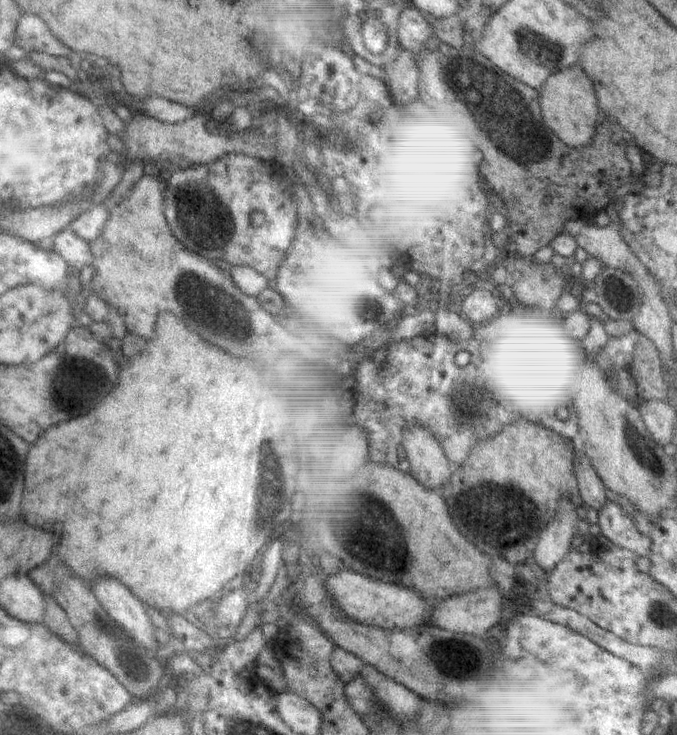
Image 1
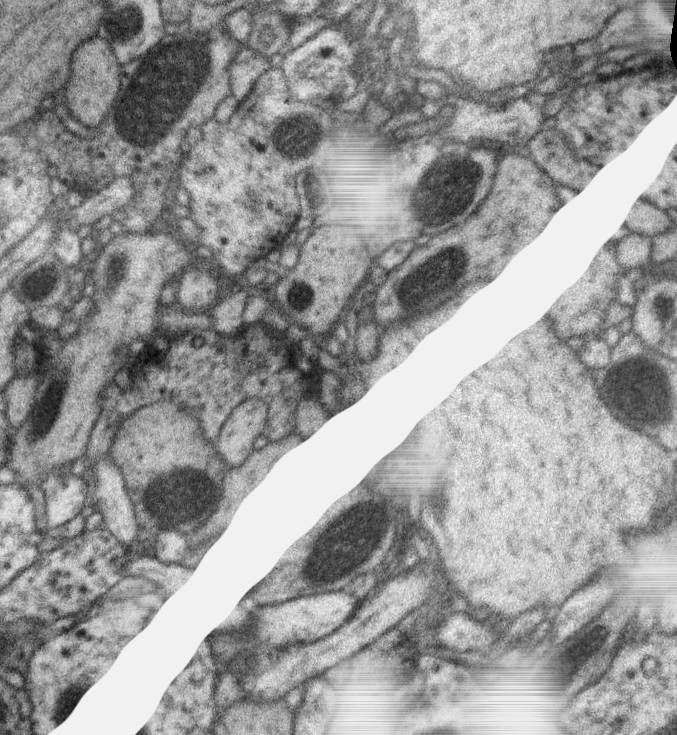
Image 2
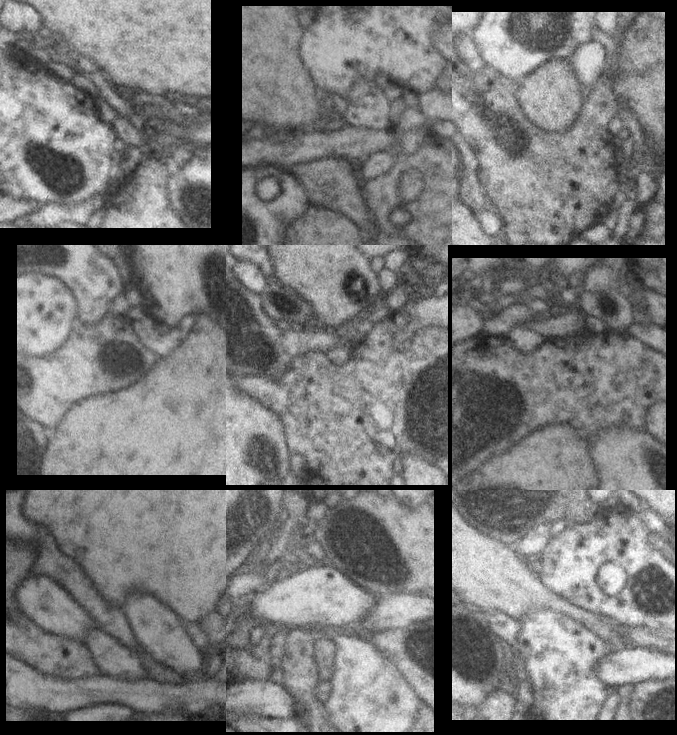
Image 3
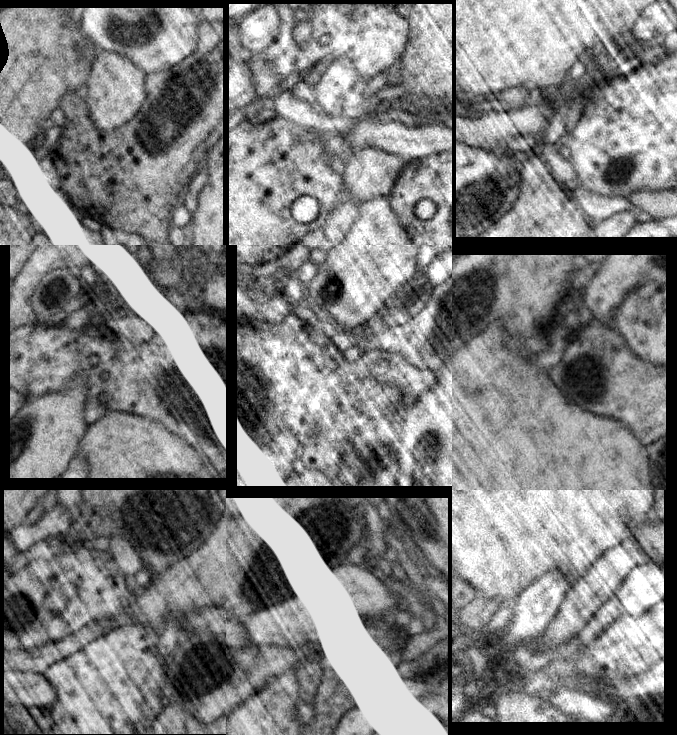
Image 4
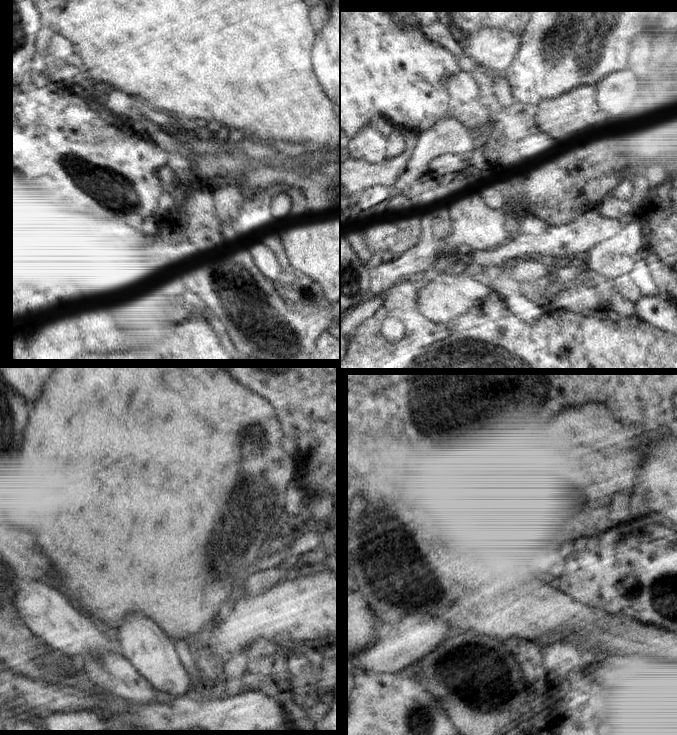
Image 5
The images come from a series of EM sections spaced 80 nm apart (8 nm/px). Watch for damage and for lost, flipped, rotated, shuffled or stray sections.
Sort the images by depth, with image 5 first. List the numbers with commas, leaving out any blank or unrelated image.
5, 3, 4, 1, 2

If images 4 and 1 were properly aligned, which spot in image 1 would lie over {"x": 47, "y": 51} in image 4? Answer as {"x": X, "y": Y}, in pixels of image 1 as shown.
{"x": 636, "y": 70}

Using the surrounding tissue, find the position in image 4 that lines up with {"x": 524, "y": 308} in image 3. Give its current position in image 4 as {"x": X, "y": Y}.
{"x": 162, "y": 276}

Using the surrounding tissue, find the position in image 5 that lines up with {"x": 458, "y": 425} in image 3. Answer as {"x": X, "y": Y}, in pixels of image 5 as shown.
{"x": 472, "y": 394}

